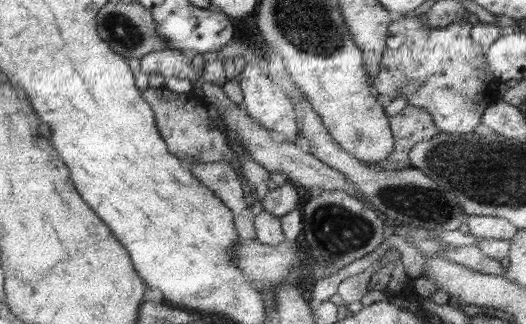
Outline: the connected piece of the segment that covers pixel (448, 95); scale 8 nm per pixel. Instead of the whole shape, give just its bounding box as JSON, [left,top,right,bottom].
[370,16,500,133]

